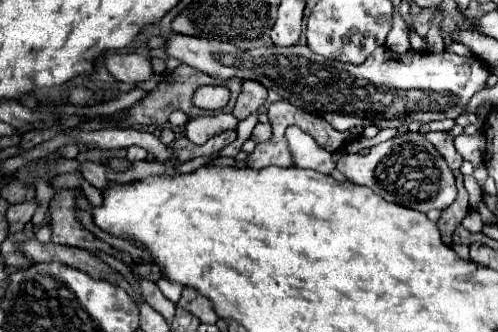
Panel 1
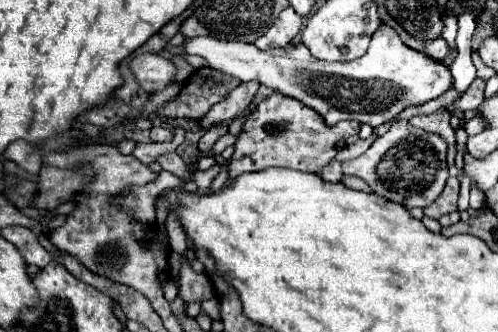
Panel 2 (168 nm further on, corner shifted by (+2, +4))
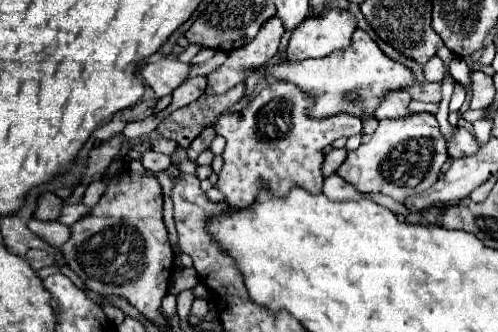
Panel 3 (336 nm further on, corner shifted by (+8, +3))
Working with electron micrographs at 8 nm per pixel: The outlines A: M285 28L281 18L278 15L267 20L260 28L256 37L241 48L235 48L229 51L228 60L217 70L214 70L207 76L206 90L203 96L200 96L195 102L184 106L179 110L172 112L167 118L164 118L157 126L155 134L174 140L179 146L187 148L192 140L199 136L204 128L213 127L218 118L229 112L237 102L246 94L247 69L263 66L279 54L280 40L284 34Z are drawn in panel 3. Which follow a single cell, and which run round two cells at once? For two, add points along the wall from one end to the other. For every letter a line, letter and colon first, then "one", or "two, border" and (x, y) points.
A: two, border (243, 82), (240, 81), (230, 89), (218, 94), (204, 93)

